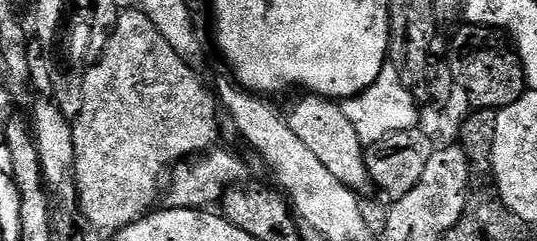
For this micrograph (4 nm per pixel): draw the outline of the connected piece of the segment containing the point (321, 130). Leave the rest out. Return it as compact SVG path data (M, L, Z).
M304 94L301 97L301 100L286 112L290 130L298 134L298 139L316 155L322 166L326 166L326 170L330 170L330 174L334 174L334 178L338 178L338 182L342 182L342 186L357 194L373 191L374 185L364 157L366 146L358 138L354 122L346 118L343 107L327 96Z

